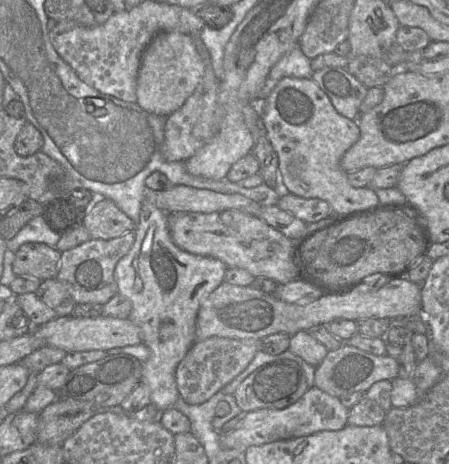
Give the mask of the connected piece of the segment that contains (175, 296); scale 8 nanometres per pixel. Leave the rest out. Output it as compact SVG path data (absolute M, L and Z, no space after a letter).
M143 200L139 223L134 231L135 240L130 251L123 256L114 269L118 293L131 301L130 319L140 330L142 343L150 350L149 359L142 364L141 382L149 388L151 403L160 410L174 407L181 397L177 389L176 368L196 341L196 321L204 299L221 283L227 266L220 260L190 254L178 248L172 241L168 214L147 200Z

